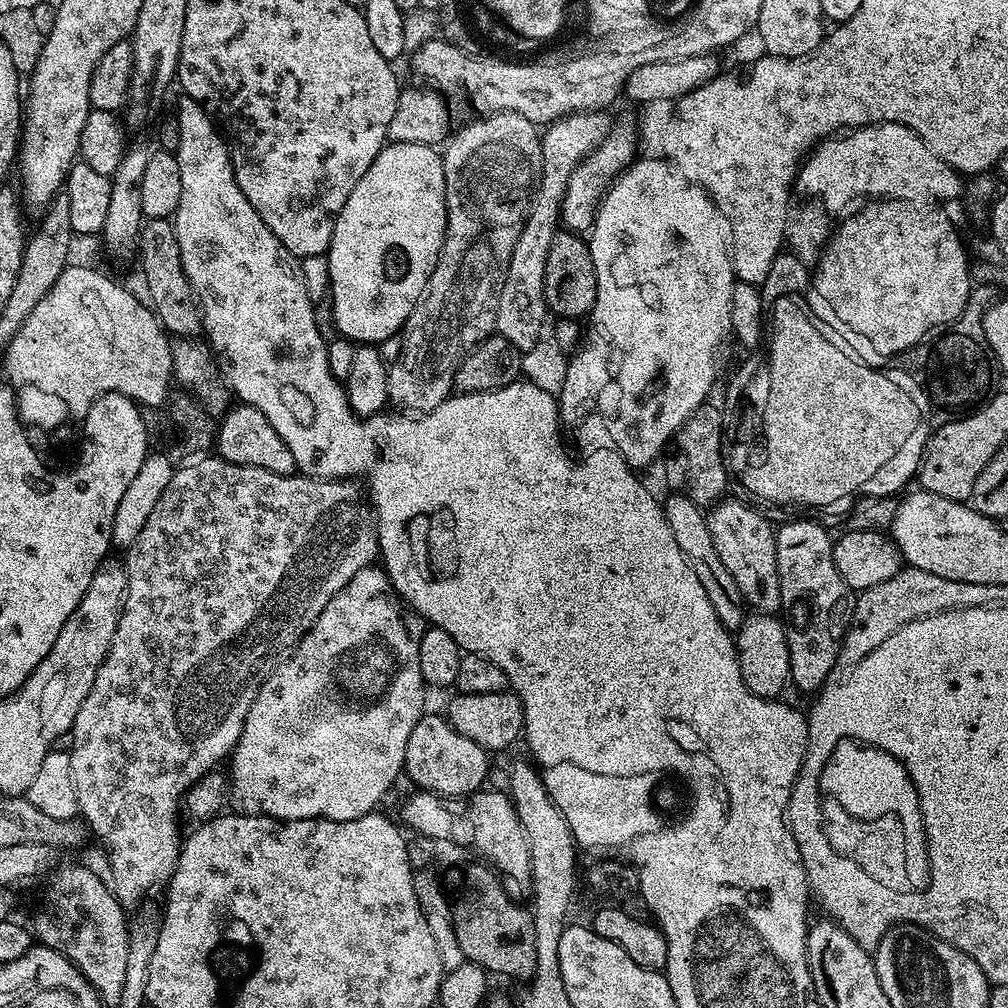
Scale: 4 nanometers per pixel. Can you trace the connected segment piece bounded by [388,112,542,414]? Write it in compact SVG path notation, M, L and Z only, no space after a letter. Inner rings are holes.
M494 112L481 115L480 120L465 126L461 132L453 131L450 139L443 145L442 159L444 161L444 177L446 178L446 230L444 231L444 241L438 262L428 279L428 285L424 287L424 295L414 306L410 318L404 323L402 329L402 354L390 365L388 369L388 399L393 405L404 410L415 410L423 414L434 410L442 401L453 395L456 382L456 371L464 357L477 348L483 340L496 332L496 319L498 318L498 298L502 294L502 286L506 278L506 270L510 266L510 254L514 254L514 242L518 242L518 234L522 234L522 226L528 217L528 211L532 209L532 197L536 194L536 187L540 182L542 174L542 146L540 145L542 136L537 125L531 124L522 114L513 112Z

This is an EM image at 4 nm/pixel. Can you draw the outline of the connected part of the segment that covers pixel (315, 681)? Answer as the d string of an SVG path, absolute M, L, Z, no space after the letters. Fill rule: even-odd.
M369 566L358 570L330 602L326 602L326 610L318 614L316 625L300 639L298 647L277 667L272 677L261 687L254 706L250 706L250 714L246 714L246 722L236 747L232 749L230 765L230 796L241 813L245 816L269 816L275 820L353 820L362 818L373 811L376 804L392 788L392 783L404 772L406 758L406 742L410 742L410 730L425 715L424 691L426 685L422 678L422 670L418 666L419 639L408 629L404 621L405 609L388 581L388 574L380 566Z

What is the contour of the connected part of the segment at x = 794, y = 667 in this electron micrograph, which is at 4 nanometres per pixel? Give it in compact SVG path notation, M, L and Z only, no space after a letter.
M792 520L775 529L776 553L778 554L778 578L782 598L780 612L784 621L784 632L788 635L788 649L790 650L791 683L796 684L800 692L816 694L828 683L828 676L834 670L836 659L848 627L852 621L852 606L854 593L842 582L842 574L834 566L832 557L833 537L816 520Z

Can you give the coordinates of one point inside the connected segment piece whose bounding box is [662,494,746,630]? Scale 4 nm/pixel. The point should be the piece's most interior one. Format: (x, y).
(690, 527)

